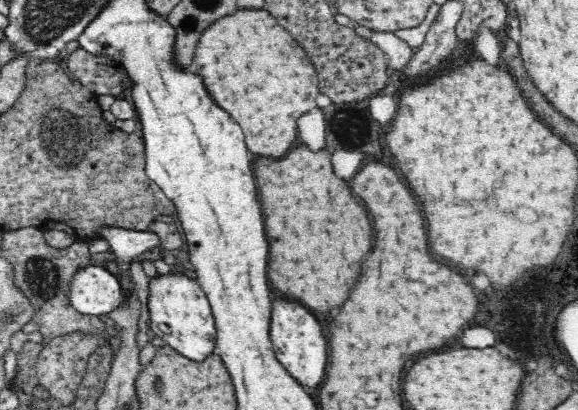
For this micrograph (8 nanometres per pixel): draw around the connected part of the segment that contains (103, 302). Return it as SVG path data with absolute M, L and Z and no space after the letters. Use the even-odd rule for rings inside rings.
M100 265L88 266L73 275L68 297L81 314L104 317L120 305L122 287L112 272Z

